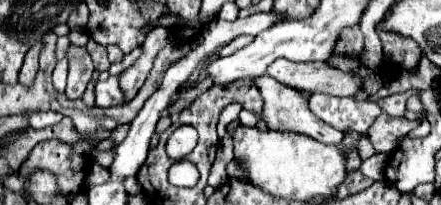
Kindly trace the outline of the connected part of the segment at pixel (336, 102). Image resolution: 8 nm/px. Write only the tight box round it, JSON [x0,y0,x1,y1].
[309,94,383,160]

